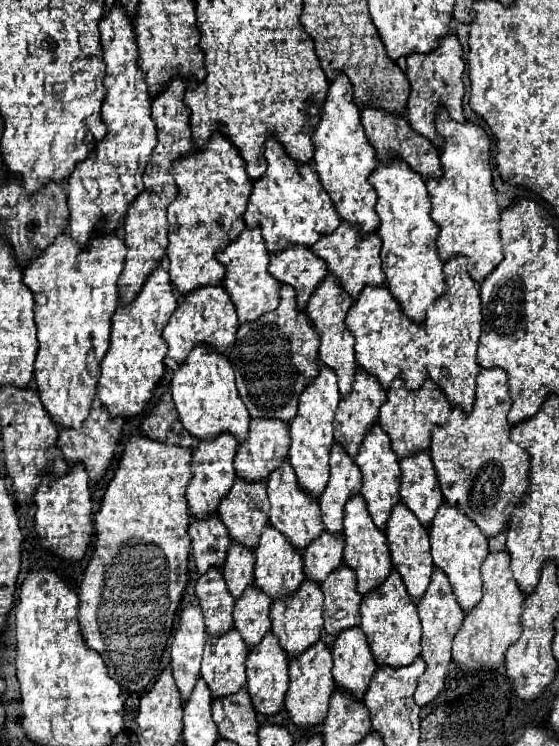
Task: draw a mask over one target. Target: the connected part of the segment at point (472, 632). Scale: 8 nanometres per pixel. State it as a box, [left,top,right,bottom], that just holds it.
[453,549,525,671]

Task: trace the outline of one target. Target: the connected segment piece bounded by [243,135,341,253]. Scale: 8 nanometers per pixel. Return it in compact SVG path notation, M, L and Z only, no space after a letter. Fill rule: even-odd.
M267 135L265 141L267 171L263 177L253 181L253 191L247 201L247 211L243 215L245 225L259 225L269 253L277 253L289 243L311 247L321 233L331 233L341 223L329 193L323 189L321 179L311 169L309 163L295 161L275 135Z

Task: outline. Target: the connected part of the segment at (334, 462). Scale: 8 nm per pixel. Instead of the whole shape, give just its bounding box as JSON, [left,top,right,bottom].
[319,443,361,533]

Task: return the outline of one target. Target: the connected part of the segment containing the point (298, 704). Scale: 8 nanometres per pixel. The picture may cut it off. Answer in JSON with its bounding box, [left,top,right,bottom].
[285,639,335,729]

